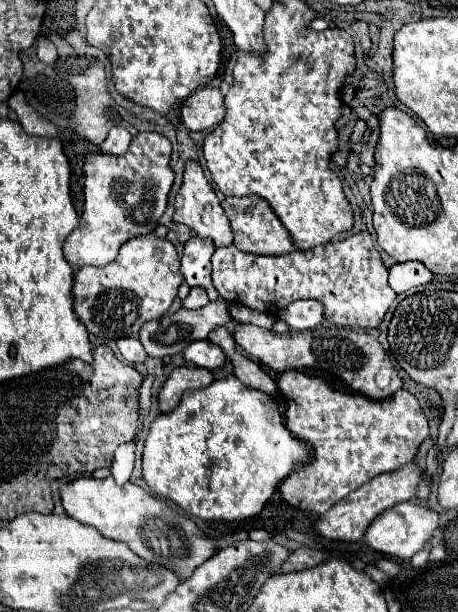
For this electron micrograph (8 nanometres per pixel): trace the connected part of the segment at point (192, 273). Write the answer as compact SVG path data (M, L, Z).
M192 236L186 244L184 244L184 256L182 256L182 264L180 264L180 274L184 276L186 284L190 288L194 286L202 286L210 300L218 300L220 294L218 290L212 286L210 280L210 258L214 254L214 244L212 238L200 238L200 236Z

